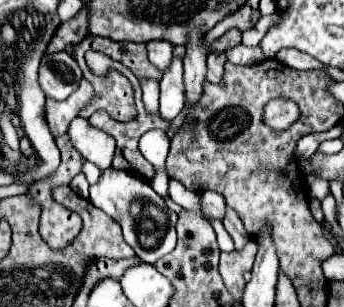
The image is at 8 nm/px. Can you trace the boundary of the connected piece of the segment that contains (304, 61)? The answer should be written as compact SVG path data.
M294 48L282 49L277 53L276 59L297 70L305 71L323 67L323 64L315 58Z

